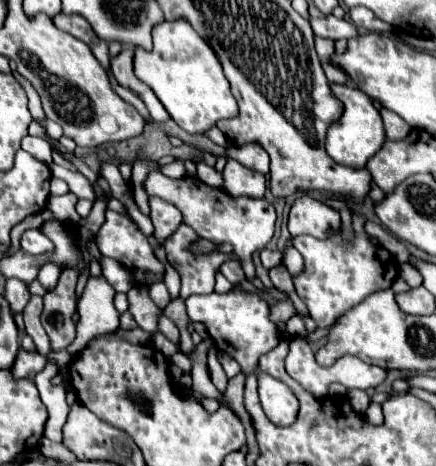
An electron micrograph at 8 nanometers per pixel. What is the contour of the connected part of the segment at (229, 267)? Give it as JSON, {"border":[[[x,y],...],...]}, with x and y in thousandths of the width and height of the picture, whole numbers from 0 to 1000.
{"border":[[[516,562],[516,567],[507,571],[507,584],[511,584],[511,592],[516,592],[530,609],[548,609],[548,605],[562,597],[548,562]]]}

